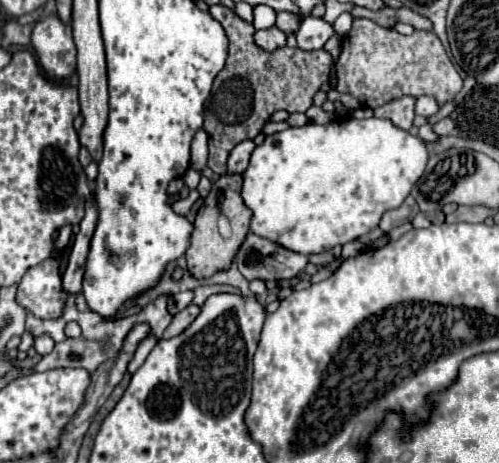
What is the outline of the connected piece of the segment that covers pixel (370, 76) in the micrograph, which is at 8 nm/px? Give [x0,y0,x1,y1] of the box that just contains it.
[336,17,462,107]

